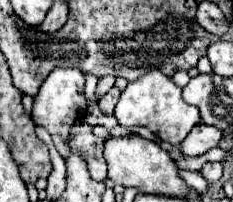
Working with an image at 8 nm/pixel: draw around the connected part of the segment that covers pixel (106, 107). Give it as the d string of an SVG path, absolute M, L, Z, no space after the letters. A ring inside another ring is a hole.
M113 87L113 89L109 89L101 99L99 99L99 109L101 109L101 113L105 113L105 115L113 115L113 107L115 107L115 103L117 103L117 99L119 99L119 89L117 87Z

